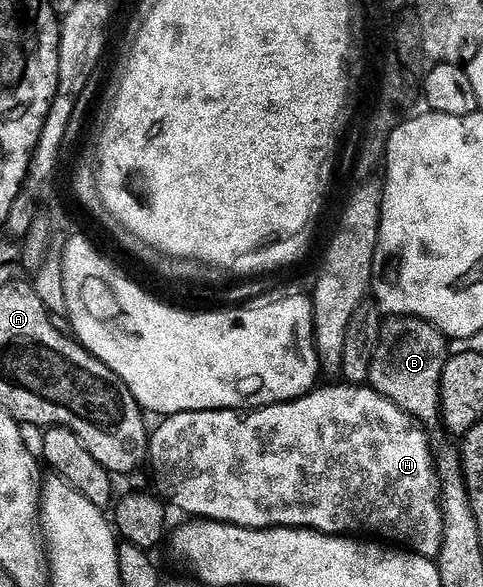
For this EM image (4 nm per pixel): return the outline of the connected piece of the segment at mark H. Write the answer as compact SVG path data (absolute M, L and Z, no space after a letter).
M344 381L338 382L338 387L318 386L303 396L302 399L292 399L289 403L276 403L270 407L258 407L256 411L242 414L240 411L184 411L174 415L164 416L156 428L152 428L149 437L148 466L153 466L153 479L157 482L156 494L170 508L178 507L186 511L186 516L198 519L214 519L220 523L230 523L240 527L287 527L290 526L289 506L297 499L298 520L305 521L309 515L309 503L326 503L317 511L316 526L326 532L353 533L357 523L365 531L381 541L388 541L401 549L408 549L412 554L422 555L425 559L436 560L444 541L444 521L441 512L442 484L439 475L433 472L433 451L429 448L429 439L424 435L412 416L401 411L387 397L383 397L368 385L353 386Z

